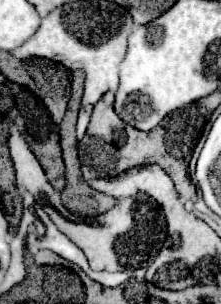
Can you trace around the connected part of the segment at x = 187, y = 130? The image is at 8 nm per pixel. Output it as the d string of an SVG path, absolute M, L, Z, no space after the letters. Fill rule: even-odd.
M107 92L93 108L93 114L91 114L91 122L89 122L89 128L87 128L87 134L83 136L83 140L79 142L79 160L81 160L81 174L85 180L93 180L93 178L113 178L129 168L135 168L135 166L145 166L145 164L159 164L169 176L171 180L175 182L175 188L179 192L179 196L183 200L191 200L195 202L197 200L197 194L195 194L195 186L191 184L191 178L187 174L187 164L191 160L191 152L193 152L193 146L195 146L195 140L191 134L191 122L189 124L181 124L179 120L175 120L177 124L177 134L173 132L173 140L169 142L167 140L167 130L163 126L157 126L155 130L151 132L141 132L129 124L125 124L113 110L113 92Z

